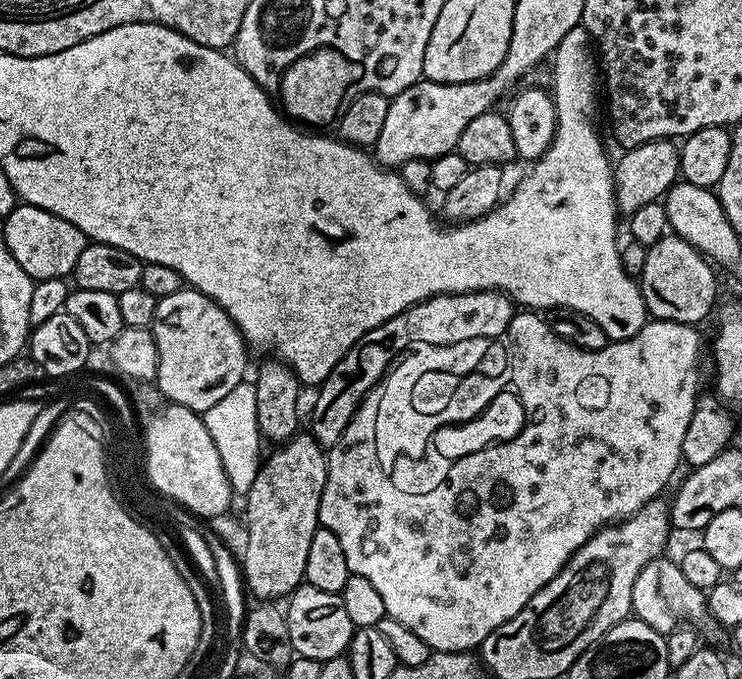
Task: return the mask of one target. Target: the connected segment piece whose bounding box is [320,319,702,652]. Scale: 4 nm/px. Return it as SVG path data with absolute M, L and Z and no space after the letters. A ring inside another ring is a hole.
M649 319L644 328L629 340L609 342L597 352L587 352L581 348L570 352L570 344L566 344L566 362L564 347L560 348L562 372L556 376L556 380L560 380L560 384L556 384L556 388L560 388L560 392L556 392L556 408L540 404L540 400L548 400L548 396L541 396L540 392L524 392L524 396L516 396L516 392L506 389L498 396L492 396L490 404L484 402L474 414L460 420L454 418L458 406L456 402L460 400L460 392L466 392L464 379L470 366L465 344L448 349L437 346L409 348L385 375L380 396L380 391L373 390L364 397L363 404L346 426L342 438L338 438L338 442L331 445L327 453L328 473L320 499L320 527L330 530L338 538L342 554L346 554L349 573L368 579L378 589L387 619L402 622L402 626L414 630L414 634L418 634L418 638L422 638L422 642L426 642L426 646L430 646L433 652L472 652L479 649L491 632L510 622L510 618L514 618L514 614L518 614L518 610L522 610L522 606L526 606L526 602L530 602L530 598L534 598L534 594L538 594L538 590L542 590L550 578L560 573L562 566L566 566L568 559L595 532L634 515L638 509L646 506L646 502L657 499L668 483L673 483L672 475L676 467L682 464L682 442L702 392L700 336L696 332L699 331L691 324ZM532 408L539 408L540 416L532 416ZM536 420L543 421L540 424L541 431L538 432Z

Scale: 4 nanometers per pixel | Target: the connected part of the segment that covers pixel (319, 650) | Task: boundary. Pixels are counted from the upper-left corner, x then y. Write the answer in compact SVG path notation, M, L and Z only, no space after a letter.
M305 582L290 593L286 603L288 641L292 643L295 655L323 662L347 653L354 629L350 614L346 614L346 606L342 606L339 592L318 590L318 586L310 586Z

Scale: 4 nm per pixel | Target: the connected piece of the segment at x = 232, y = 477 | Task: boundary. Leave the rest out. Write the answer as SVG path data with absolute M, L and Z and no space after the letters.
M245 382L234 386L226 398L221 398L210 410L202 413L202 419L210 438L214 442L214 450L218 450L218 458L222 458L222 470L228 479L233 493L246 494L250 486L254 486L254 478L258 478L258 470L262 463L260 444L262 437L258 426L258 398L255 383Z

